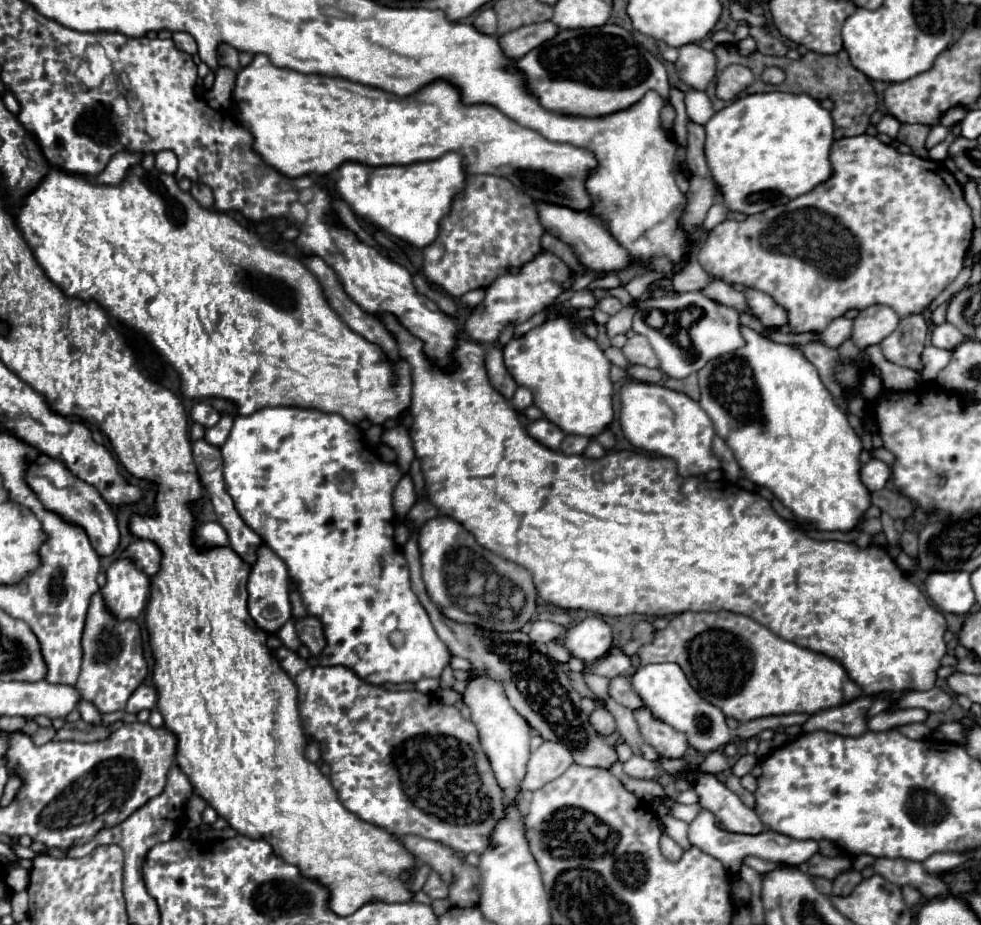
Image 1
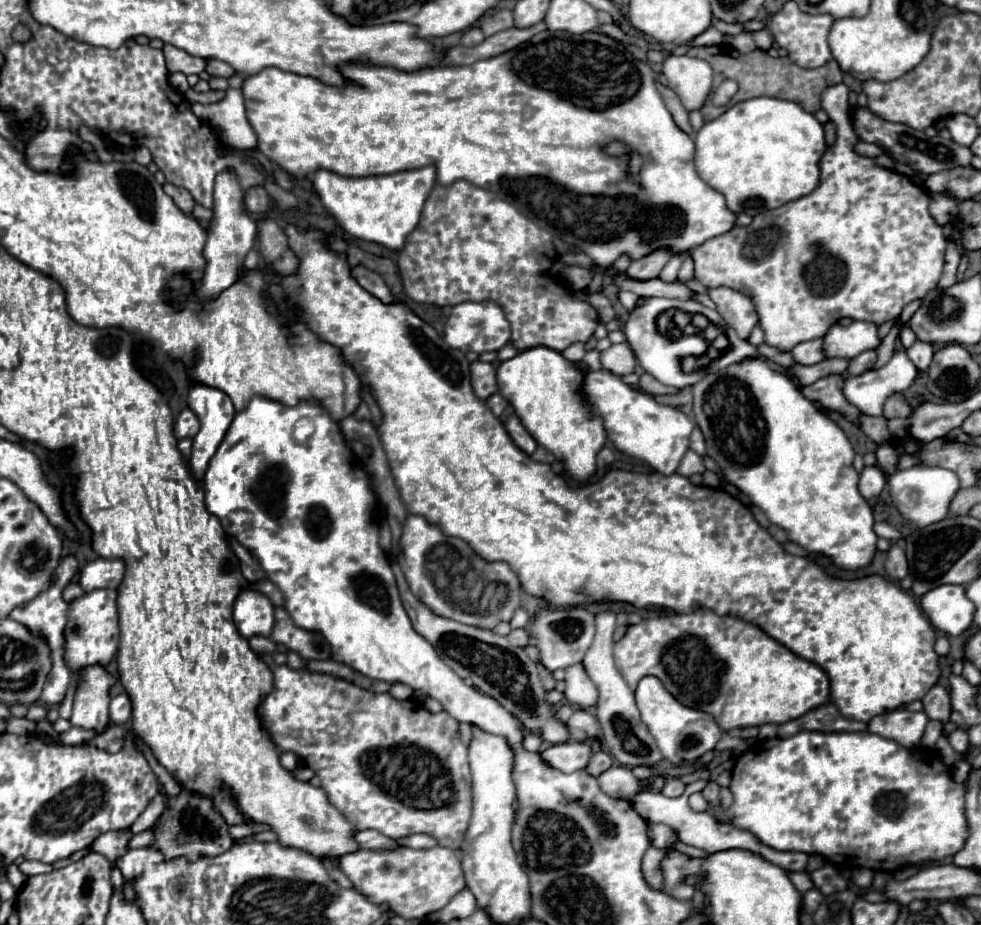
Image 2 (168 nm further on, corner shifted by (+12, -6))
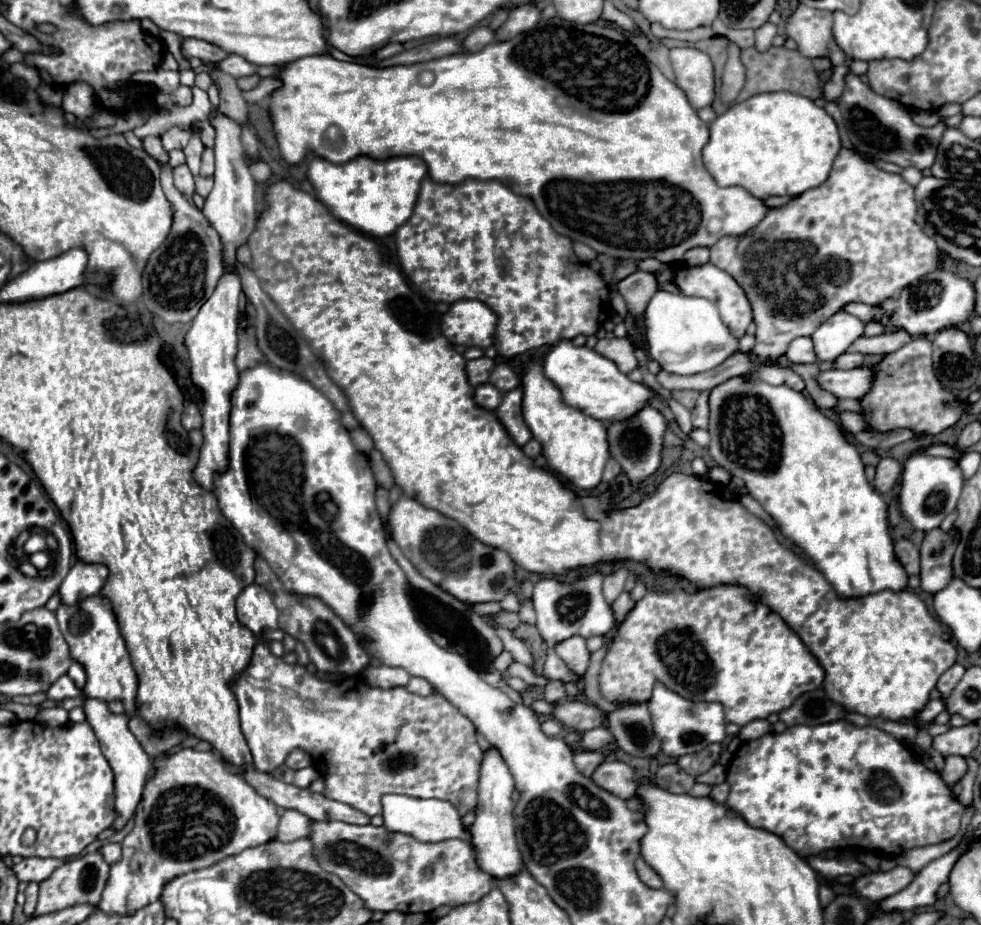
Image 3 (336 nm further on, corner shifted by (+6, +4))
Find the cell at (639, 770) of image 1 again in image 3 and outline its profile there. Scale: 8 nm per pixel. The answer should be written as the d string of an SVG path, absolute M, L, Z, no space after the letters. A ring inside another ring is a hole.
M604 761L596 767L590 777L604 791L618 795L622 799L630 799L636 795L638 781L634 779L634 771L622 761Z

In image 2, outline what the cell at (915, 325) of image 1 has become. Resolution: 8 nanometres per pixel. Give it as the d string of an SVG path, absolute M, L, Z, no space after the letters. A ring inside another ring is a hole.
M872 349L872 351L864 351L862 355L858 355L858 357L854 357L854 359L850 361L848 373L850 373L850 375L862 375L862 373L868 371L874 363L876 363L876 351L874 351L874 349Z

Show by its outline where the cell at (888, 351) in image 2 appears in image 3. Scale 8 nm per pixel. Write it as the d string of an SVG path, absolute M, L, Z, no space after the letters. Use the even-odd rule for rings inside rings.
M848 303L844 307L844 311L865 322L879 321L884 315L884 311L880 307L870 307L870 305L864 305L864 303Z

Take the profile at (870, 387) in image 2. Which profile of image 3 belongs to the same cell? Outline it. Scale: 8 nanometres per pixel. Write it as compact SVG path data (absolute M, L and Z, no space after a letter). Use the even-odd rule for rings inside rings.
M860 367L860 369L850 369L850 371L824 371L816 379L818 385L832 393L838 399L858 399L868 393L870 383L872 383L872 371L870 367Z

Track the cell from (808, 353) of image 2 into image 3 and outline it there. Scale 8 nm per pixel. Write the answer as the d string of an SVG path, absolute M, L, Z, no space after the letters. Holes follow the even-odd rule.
M798 337L790 343L788 351L786 351L786 359L788 363L816 363L816 355L814 355L814 347L812 341L808 337Z

